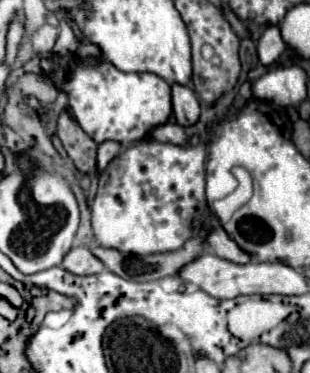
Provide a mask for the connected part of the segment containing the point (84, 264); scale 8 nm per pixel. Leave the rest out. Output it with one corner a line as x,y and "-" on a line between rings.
86,247
72,249
64,257
62,267
74,275
94,275
104,271
104,265
100,265
100,261
96,261
96,257
92,257
92,251

